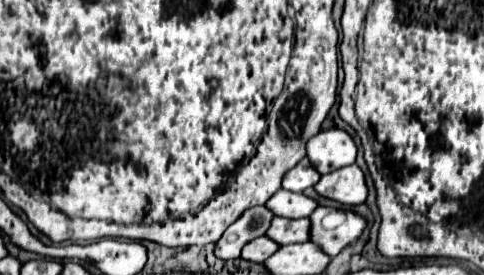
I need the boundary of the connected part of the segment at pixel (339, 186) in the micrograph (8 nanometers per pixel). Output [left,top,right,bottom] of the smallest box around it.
[315,165,367,207]

